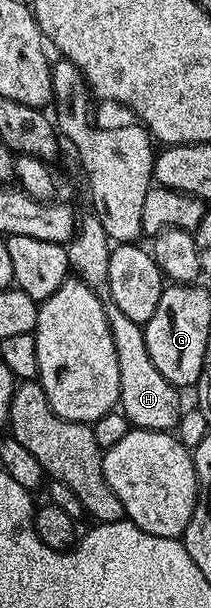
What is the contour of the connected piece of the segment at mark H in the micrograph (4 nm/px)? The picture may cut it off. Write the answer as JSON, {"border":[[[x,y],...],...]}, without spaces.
{"border":[[[93,215],[79,220],[73,239],[66,245],[66,254],[70,260],[73,276],[92,287],[92,291],[102,301],[104,315],[112,331],[112,343],[116,343],[116,359],[120,363],[120,395],[118,405],[120,412],[130,420],[136,429],[151,429],[165,433],[173,430],[178,416],[182,413],[182,401],[178,398],[179,390],[160,371],[156,371],[156,363],[152,363],[152,355],[148,355],[146,335],[143,326],[136,324],[110,298],[108,287],[108,259],[112,242],[110,236],[100,227],[100,219]]]}

